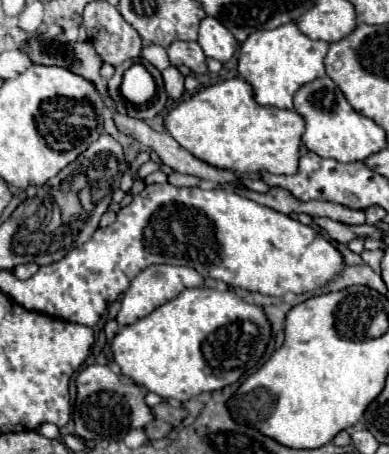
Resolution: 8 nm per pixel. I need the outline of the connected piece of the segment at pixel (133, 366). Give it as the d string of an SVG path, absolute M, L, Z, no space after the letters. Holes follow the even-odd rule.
M208 287L184 289L176 299L164 303L144 319L124 327L112 341L114 361L122 373L128 375L140 387L174 401L188 401L200 393L212 393L226 385L240 381L246 373L252 373L266 355L270 343L272 325L260 305L252 305L238 297L234 291L218 291ZM252 321L258 327L258 335L246 335L244 325Z

